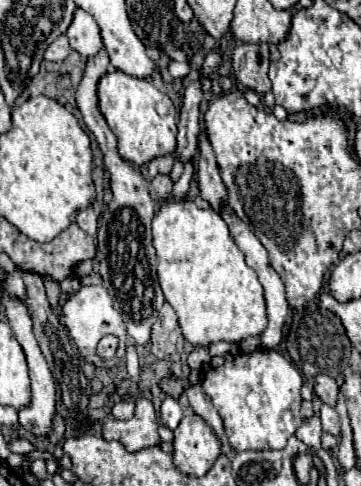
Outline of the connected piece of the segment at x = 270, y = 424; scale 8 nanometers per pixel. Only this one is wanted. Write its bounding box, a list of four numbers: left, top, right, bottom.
[202,350,302,452]

